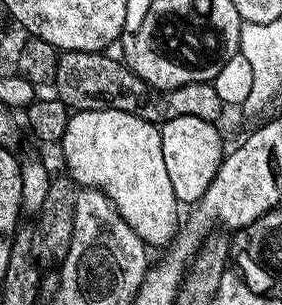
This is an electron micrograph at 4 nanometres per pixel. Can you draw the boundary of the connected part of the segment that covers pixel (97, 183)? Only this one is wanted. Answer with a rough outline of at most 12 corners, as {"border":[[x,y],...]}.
{"border":[[70,113],[68,173],[100,188],[146,247],[168,247],[179,201],[158,123]]}

